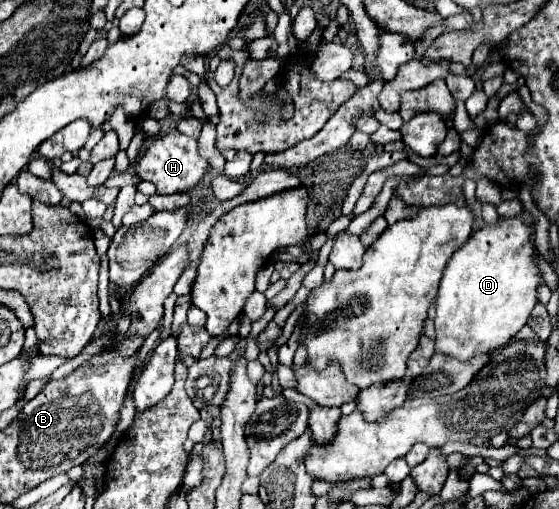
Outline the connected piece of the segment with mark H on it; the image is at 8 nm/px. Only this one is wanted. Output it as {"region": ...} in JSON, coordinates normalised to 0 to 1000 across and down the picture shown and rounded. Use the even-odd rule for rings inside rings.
{"region":[[[299,259],[284,271],[274,271],[242,318],[242,338],[252,346],[252,354],[274,358],[281,365],[281,381],[313,381],[349,369],[363,354],[370,330],[374,314],[356,303],[352,275],[324,259]]]}

